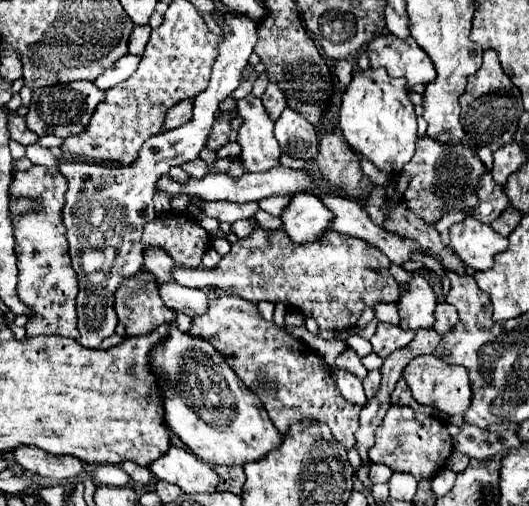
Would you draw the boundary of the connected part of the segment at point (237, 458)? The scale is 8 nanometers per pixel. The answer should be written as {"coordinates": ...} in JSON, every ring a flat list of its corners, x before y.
{"coordinates":[[174,321,170,323,170,337,152,351,150,367,156,375,160,375,160,389,164,393,166,411,164,417,168,429,172,429,180,437,180,441,202,461,212,465,244,465,250,461,260,461,282,443,282,433,272,425,266,409,262,407,262,401,232,373,224,357,216,353,216,349,208,345,208,341,192,339,188,337,188,333,178,331]]}

